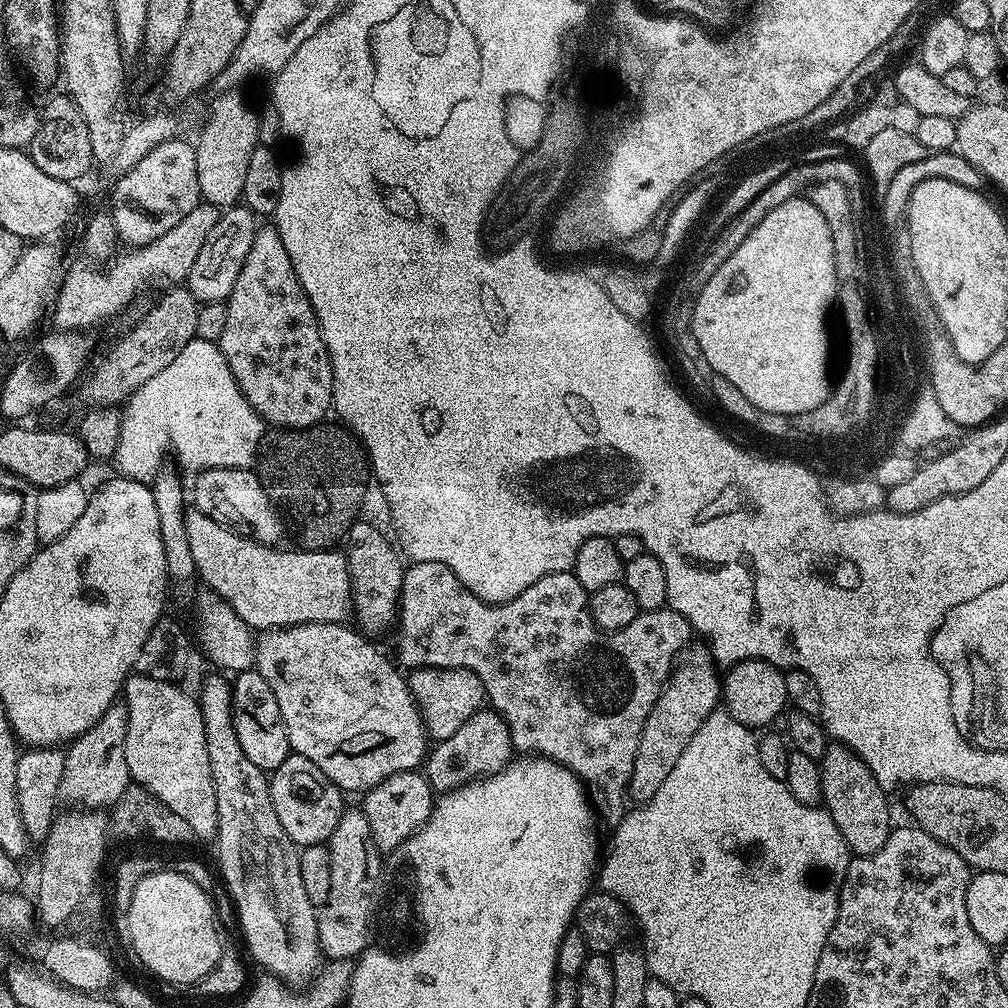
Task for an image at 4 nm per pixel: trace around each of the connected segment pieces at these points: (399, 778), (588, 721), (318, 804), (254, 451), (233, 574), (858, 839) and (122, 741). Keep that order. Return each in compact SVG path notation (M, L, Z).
M419 771L399 772L363 793L362 807L366 822L370 822L370 834L376 848L382 854L395 853L400 845L408 841L412 834L428 821L432 812L434 793L428 777Z
M415 562L404 573L402 590L400 591L400 607L398 619L394 624L396 632L396 652L400 655L399 663L405 669L415 670L418 668L465 668L473 672L482 682L484 694L491 711L504 719L504 725L508 727L508 733L512 739L513 749L520 754L535 754L552 760L555 764L562 764L570 769L583 783L589 801L601 817L605 816L612 826L615 826L624 819L626 811L626 793L628 783L634 770L634 754L638 750L638 738L642 734L642 726L654 706L654 702L660 697L662 681L669 675L673 667L672 655L680 652L688 644L688 636L693 635L693 630L688 625L688 620L682 614L678 614L673 608L663 607L653 612L641 611L630 622L630 626L622 626L617 632L604 632L592 621L592 615L588 613L589 593L584 591L578 578L573 576L571 571L555 572L538 582L534 582L518 598L514 598L505 604L484 604L458 578L449 568L442 566L442 562Z
M289 754L286 762L282 762L282 766L271 773L270 787L274 814L278 814L278 822L282 822L282 830L286 830L293 844L303 846L328 843L346 807L345 793L340 791L337 784L330 782L330 778L326 778L326 774L322 774L322 770L310 762L310 758Z
M197 338L182 346L182 354L178 354L166 370L154 374L150 382L128 397L120 417L115 471L128 480L148 484L165 467L164 455L168 447L172 447L177 462L191 474L205 472L208 468L252 468L258 459L260 441L265 435L265 421L260 419L250 402L246 402L234 374L230 374L230 366L220 352L219 343Z
M188 510L184 517L197 577L204 579L249 628L271 630L299 624L343 624L353 615L352 579L343 551L279 552L279 547L239 536L201 512Z
M832 742L824 749L823 756L818 761L818 775L820 777L820 794L823 807L828 807L828 816L836 827L839 839L847 846L853 857L869 856L878 850L888 840L890 823L888 824L888 800L884 797L885 789L874 778L872 771L862 763L851 749L839 742Z
M123 702L111 704L82 735L67 745L60 783L60 800L80 810L104 810L115 804L130 787L126 766L126 730L128 706Z

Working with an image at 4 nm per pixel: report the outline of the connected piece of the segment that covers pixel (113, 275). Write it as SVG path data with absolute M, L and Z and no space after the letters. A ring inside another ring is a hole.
M201 202L182 218L182 222L178 222L178 226L174 226L174 230L166 230L162 238L154 238L154 242L140 248L129 247L121 251L103 270L94 266L70 269L60 284L56 305L52 308L55 327L60 330L96 328L151 288L164 290L169 286L183 285L190 274L190 266L194 266L202 246L206 246L206 238L210 238L210 230L218 226L220 214L221 209Z

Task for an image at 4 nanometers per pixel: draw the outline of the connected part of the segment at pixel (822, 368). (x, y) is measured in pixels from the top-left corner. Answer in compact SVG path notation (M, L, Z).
M795 198L783 202L776 209L766 214L762 222L746 237L734 254L722 262L716 271L712 273L709 280L699 285L696 296L696 304L691 305L692 310L692 332L694 338L698 340L698 346L701 347L702 354L706 362L712 367L713 373L726 382L731 382L733 386L738 386L742 394L754 406L758 406L763 412L773 412L779 416L793 418L802 414L804 411L810 411L827 399L830 393L830 380L828 384L828 307L833 307L837 299L837 279L835 270L835 252L834 242L831 241L830 228L826 224L826 219L818 212L808 198Z

